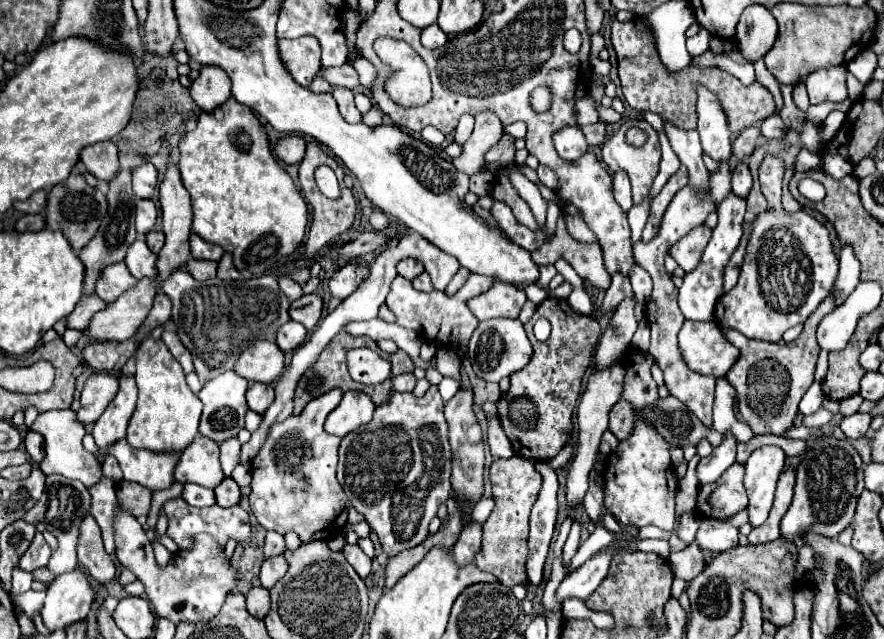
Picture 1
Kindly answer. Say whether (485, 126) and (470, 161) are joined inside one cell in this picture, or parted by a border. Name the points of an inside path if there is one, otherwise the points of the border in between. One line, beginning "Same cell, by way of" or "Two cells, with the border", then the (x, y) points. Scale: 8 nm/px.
Same cell, by way of (479, 144)

